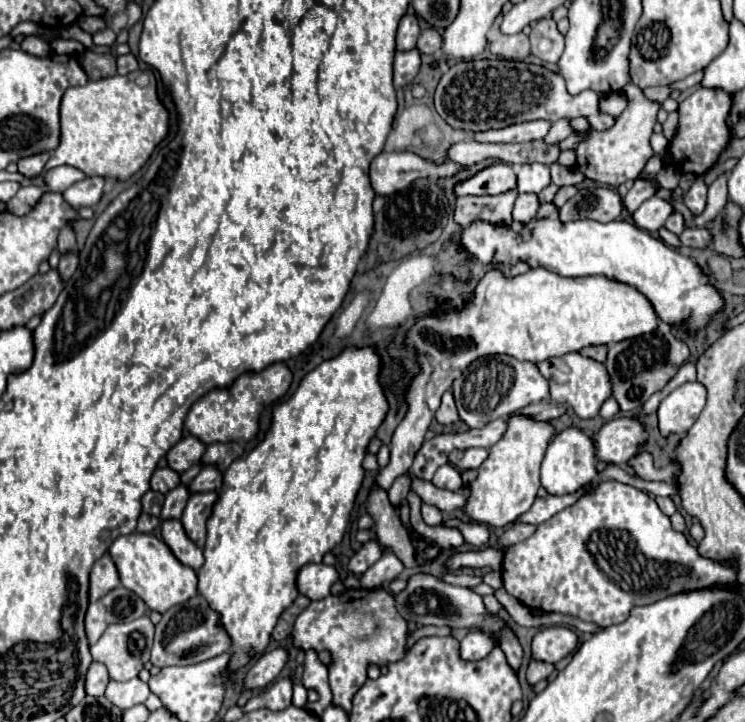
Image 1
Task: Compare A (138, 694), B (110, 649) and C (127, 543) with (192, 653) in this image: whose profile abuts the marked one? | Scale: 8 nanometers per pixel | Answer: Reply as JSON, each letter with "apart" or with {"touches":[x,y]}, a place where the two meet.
{"A":"apart","B":{"touches":[152,642]},"C":{"touches":[179,603]}}

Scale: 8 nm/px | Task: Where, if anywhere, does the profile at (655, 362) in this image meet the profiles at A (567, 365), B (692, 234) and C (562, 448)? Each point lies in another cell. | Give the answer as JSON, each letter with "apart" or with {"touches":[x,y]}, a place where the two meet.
{"A":{"touches":[609,376]},"B":"apart","C":"apart"}

